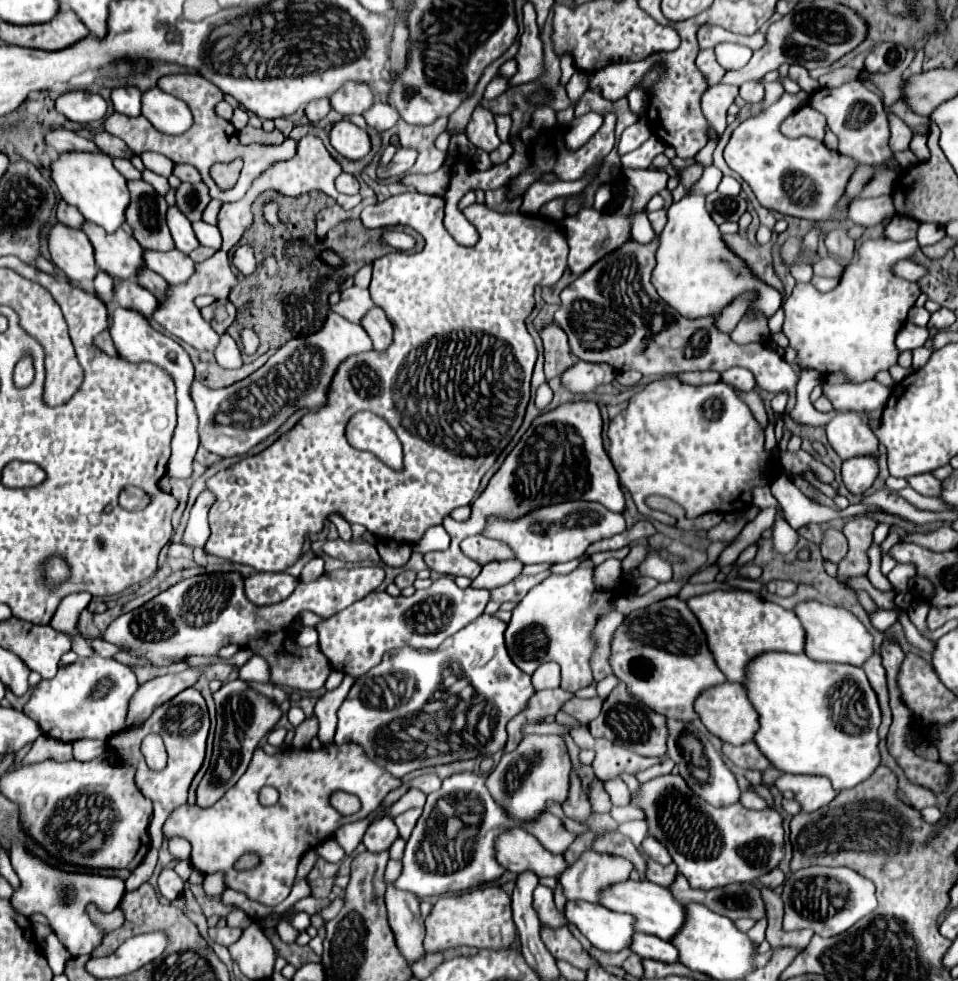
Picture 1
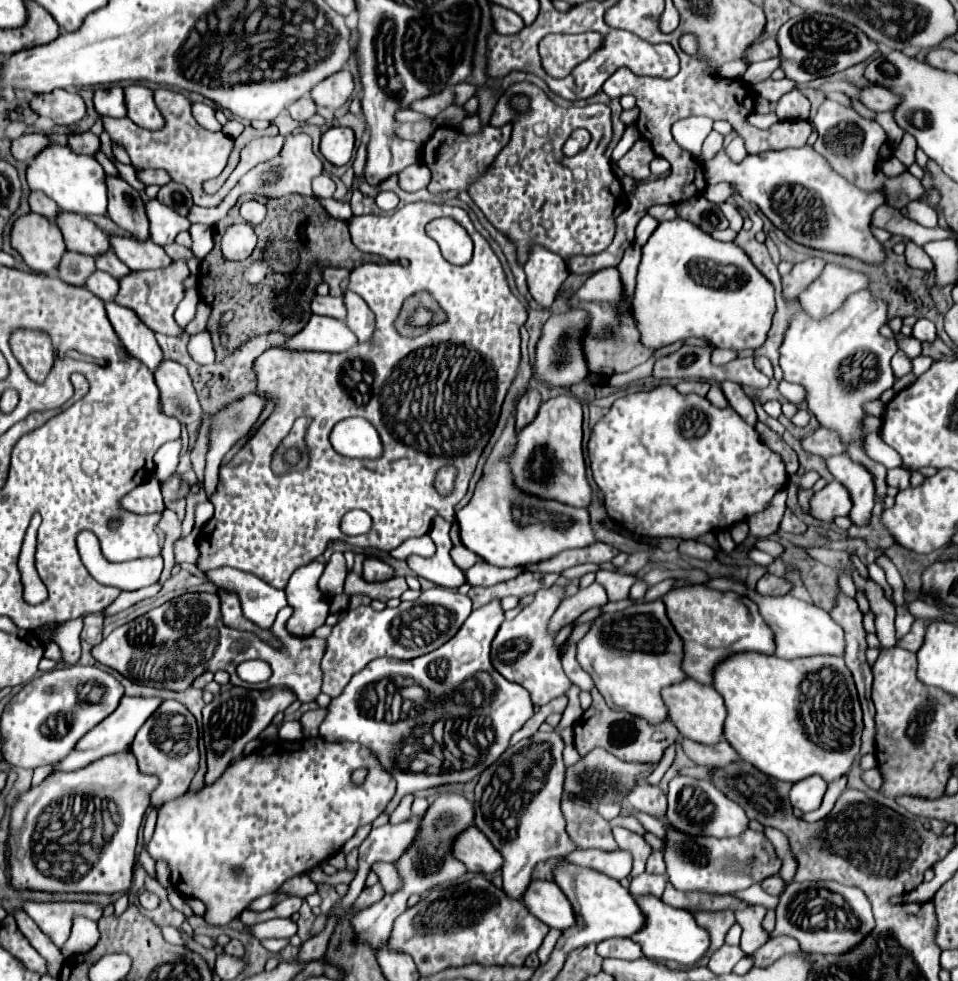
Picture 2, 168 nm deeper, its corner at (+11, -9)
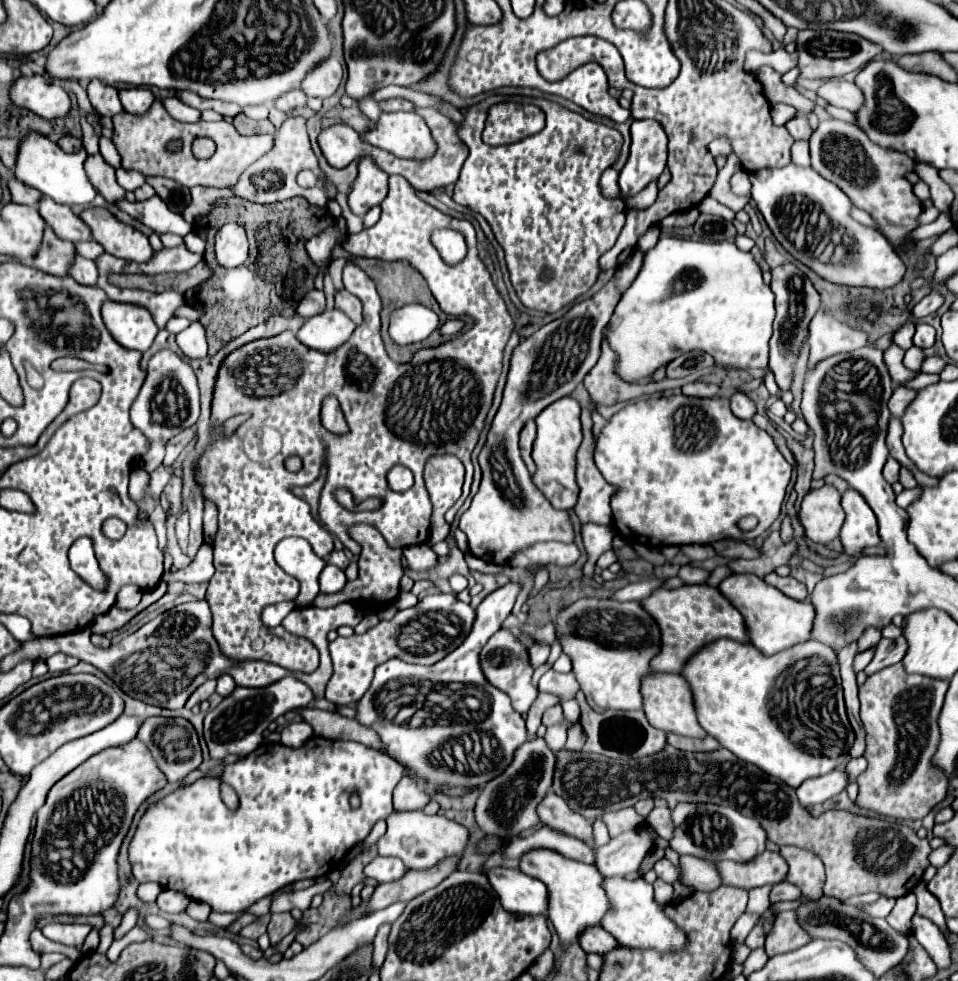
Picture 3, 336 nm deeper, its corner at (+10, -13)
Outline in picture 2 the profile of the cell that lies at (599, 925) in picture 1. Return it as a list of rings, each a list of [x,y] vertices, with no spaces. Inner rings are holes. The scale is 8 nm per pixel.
[[[531,880],[521,902],[533,916],[539,916],[541,922],[549,924],[549,928],[563,930],[575,924],[575,912],[555,882]]]

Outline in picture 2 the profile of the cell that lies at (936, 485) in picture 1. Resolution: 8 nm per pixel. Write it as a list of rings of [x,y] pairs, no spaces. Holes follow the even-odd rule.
[[[893,468],[887,472],[887,484],[895,486],[899,490],[909,488],[909,470],[905,468]]]

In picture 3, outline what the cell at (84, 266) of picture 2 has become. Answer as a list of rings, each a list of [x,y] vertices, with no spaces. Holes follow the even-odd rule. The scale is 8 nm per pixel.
[[[52,228],[44,230],[44,242],[42,248],[38,252],[38,256],[34,258],[34,266],[46,274],[52,276],[68,276],[68,268],[72,266],[72,260],[76,258],[76,248],[72,242],[60,240],[56,238],[56,234],[52,232]]]

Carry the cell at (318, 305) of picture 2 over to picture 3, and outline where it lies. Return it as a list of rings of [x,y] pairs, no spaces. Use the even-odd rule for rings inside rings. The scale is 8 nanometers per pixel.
[[[320,290],[308,292],[298,306],[298,312],[302,318],[312,318],[324,310],[326,310],[326,298],[324,298],[324,292],[320,292]]]

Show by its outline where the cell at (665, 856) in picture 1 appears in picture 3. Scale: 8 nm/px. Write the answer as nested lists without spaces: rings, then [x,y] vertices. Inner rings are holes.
[[[662,858],[654,864],[654,872],[658,874],[658,878],[662,878],[664,882],[672,884],[678,878],[678,870],[672,866],[672,862],[668,858]]]

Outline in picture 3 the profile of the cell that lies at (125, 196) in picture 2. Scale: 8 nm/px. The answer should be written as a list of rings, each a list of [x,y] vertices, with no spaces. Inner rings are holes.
[[[100,154],[88,156],[86,172],[94,188],[106,198],[108,204],[118,204],[120,200],[126,200],[124,188],[120,188],[120,184],[116,182],[116,170],[110,164],[106,164]]]

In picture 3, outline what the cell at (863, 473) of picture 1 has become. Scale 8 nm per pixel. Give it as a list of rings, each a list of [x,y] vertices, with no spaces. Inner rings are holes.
[[[834,486],[810,490],[800,504],[800,522],[810,542],[832,542],[844,524],[844,510],[840,506],[840,492]]]

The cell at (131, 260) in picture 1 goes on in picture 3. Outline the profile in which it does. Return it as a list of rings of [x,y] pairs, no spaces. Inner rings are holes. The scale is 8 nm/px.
[[[42,198],[38,204],[40,216],[46,220],[46,224],[56,232],[56,236],[60,236],[62,240],[70,240],[70,242],[86,242],[92,240],[92,232],[90,228],[84,224],[84,220],[80,220],[80,216],[76,216],[68,206],[60,206],[50,198]]]

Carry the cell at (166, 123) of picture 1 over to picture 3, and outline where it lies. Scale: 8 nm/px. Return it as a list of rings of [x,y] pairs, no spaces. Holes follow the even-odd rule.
[[[146,87],[124,88],[120,90],[120,102],[126,112],[142,116],[152,106],[155,96]]]

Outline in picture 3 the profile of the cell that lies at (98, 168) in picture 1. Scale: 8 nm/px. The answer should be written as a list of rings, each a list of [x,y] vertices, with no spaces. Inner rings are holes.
[[[30,132],[20,144],[20,154],[18,154],[14,174],[20,182],[28,184],[30,188],[40,190],[44,196],[52,198],[58,204],[66,204],[66,206],[84,204],[86,206],[98,196],[96,188],[92,186],[92,182],[88,180],[88,174],[84,170],[84,160],[87,156],[84,146],[82,146],[80,152],[68,154],[56,142],[48,140],[46,136]]]

